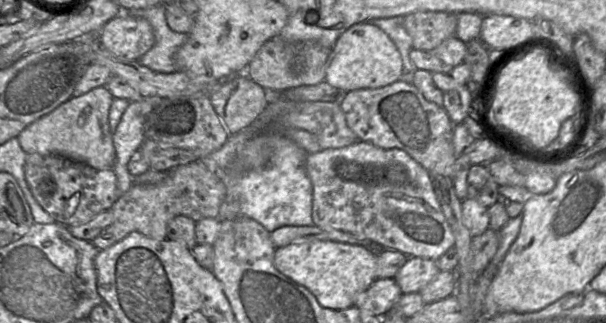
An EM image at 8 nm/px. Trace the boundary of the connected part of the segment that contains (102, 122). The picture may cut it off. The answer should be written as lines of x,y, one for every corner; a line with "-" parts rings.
105,86
73,96
49,114
28,125
17,136
27,154
58,155
97,170
112,169
116,159
109,110
114,97

